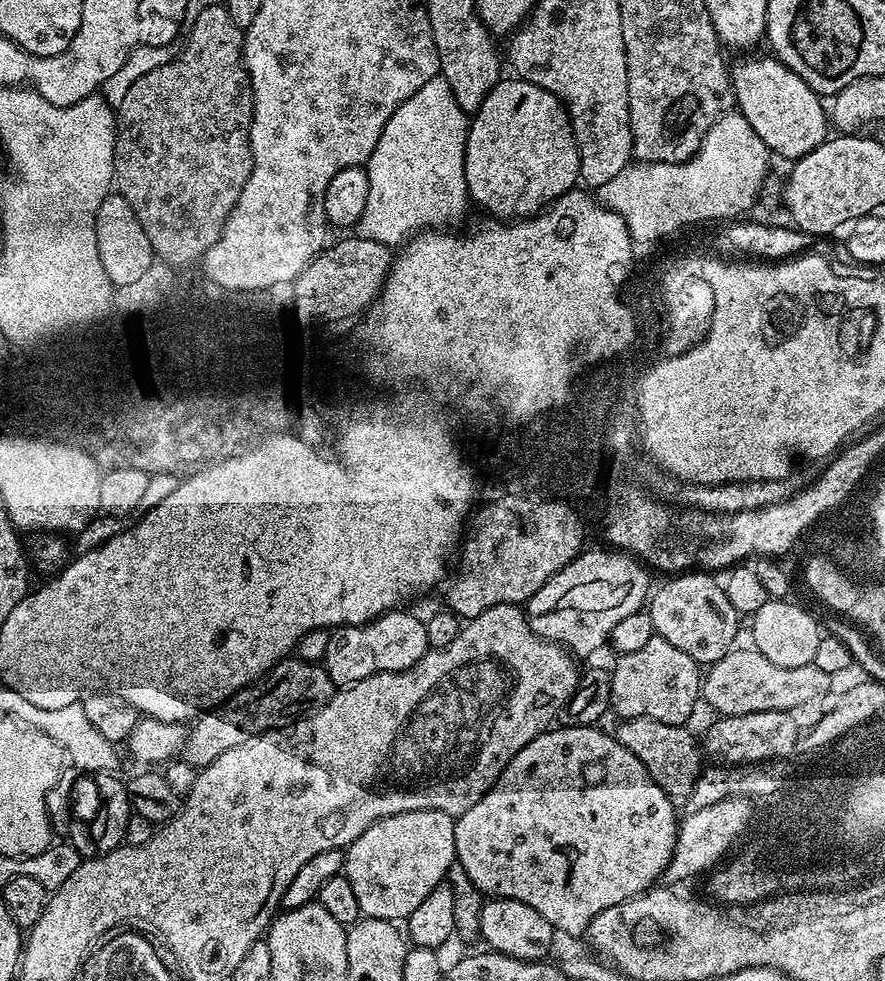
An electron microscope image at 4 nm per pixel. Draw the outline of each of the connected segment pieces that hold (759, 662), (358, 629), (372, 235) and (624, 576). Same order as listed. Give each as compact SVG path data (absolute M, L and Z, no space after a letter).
M737 647L707 669L702 680L702 696L710 707L720 716L754 714L766 710L790 710L801 701L809 701L818 694L830 691L830 678L826 670L818 670L814 663L806 666L783 668L774 666L770 658L757 652L755 647Z
M408 610L384 612L369 624L346 624L332 632L330 646L326 646L322 663L330 674L333 685L347 686L362 682L362 678L370 678L374 674L410 670L427 654L430 649L425 621L419 620L412 612L404 611Z
M437 74L415 94L410 94L386 122L374 154L370 154L366 171L370 182L370 194L366 194L366 210L355 231L364 240L379 244L400 246L425 230L440 230L445 226L456 226L464 216L464 207L469 207L470 197L464 181L464 159L466 158L466 138L470 116L458 106L450 82Z
M604 550L606 552L581 551L558 574L554 574L526 602L528 624L534 634L553 644L561 644L572 653L573 657L588 656L600 647L609 643L614 626L622 622L629 614L641 611L650 596L648 588L649 569L635 556L619 550Z

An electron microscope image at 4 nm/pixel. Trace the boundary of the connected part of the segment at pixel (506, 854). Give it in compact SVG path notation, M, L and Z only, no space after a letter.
M553 727L547 732L538 734L534 742L526 742L514 758L510 758L508 765L502 770L502 774L494 782L494 786L466 814L455 817L456 825L454 826L454 846L456 847L456 859L466 870L470 882L481 894L488 898L510 898L518 902L526 902L526 906L538 910L546 922L550 922L557 933L565 932L568 936L583 937L587 933L590 922L602 910L607 910L609 906L618 906L618 902L626 902L630 898L639 896L651 889L652 884L659 876L665 875L670 861L672 861L672 852L676 848L676 836L678 833L678 815L673 797L668 796L650 778L646 766L626 746L617 742L615 735L599 732L599 727L591 728L561 728Z

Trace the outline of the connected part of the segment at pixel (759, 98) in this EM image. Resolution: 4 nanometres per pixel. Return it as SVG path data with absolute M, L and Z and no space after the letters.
M752 56L749 60L740 60L737 64L731 65L732 73L732 92L736 96L735 107L744 115L746 122L754 126L754 134L762 138L762 142L768 147L769 153L773 157L781 156L787 162L800 160L810 150L814 150L819 144L823 144L830 136L830 125L828 115L824 113L824 100L794 70L786 67L781 60L767 58L768 60L759 60Z

